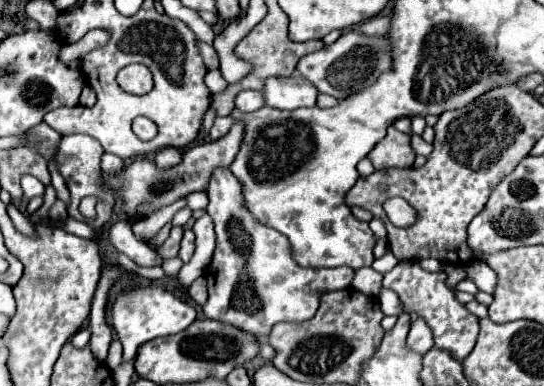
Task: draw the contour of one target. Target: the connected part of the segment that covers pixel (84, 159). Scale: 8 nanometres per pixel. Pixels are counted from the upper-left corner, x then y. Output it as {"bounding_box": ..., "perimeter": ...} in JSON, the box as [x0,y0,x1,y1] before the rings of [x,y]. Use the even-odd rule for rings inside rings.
{"bounding_box":[47,134,115,234],"perimeter":[[[67,134],[67,136],[61,136],[59,144],[55,146],[55,152],[51,158],[47,158],[47,162],[53,162],[55,168],[59,170],[59,174],[63,176],[69,192],[71,192],[71,204],[67,208],[69,216],[77,218],[77,220],[85,220],[85,216],[79,212],[79,202],[85,198],[85,196],[95,196],[97,198],[97,216],[91,218],[91,226],[95,228],[95,232],[99,234],[101,226],[111,218],[111,210],[113,210],[113,204],[115,204],[115,198],[109,190],[105,190],[101,186],[101,178],[99,178],[99,172],[101,172],[101,166],[99,166],[99,158],[103,154],[103,148],[101,144],[91,138],[91,136],[85,136],[85,134]]]}

